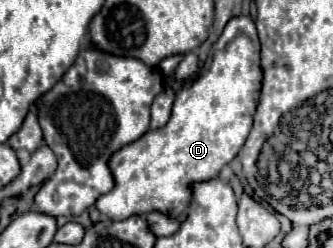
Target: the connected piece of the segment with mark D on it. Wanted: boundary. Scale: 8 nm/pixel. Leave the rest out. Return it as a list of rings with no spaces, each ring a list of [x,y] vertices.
[[[235,17],[213,45],[197,77],[183,83],[175,97],[171,119],[157,131],[121,147],[109,159],[115,187],[95,201],[99,213],[113,221],[161,211],[171,219],[183,215],[191,201],[191,183],[219,175],[243,147],[259,101],[261,67],[259,37],[251,17]]]

